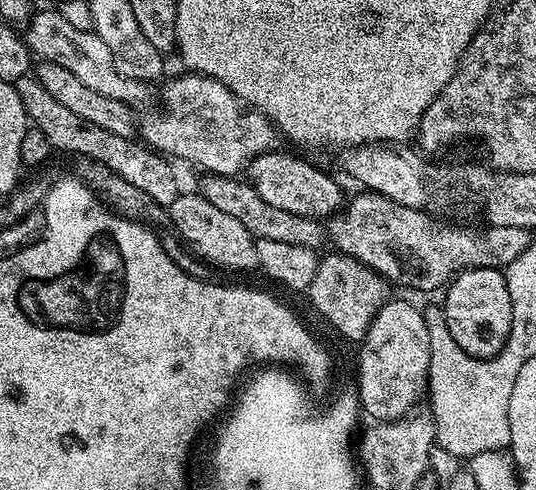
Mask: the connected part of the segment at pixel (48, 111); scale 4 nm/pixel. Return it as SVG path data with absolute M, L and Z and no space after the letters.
M30 73L19 77L16 81L19 101L23 101L25 115L36 130L42 131L51 141L54 152L66 151L66 156L82 154L110 166L128 184L135 185L142 192L147 193L159 205L169 208L177 199L177 175L173 172L174 164L159 151L136 138L119 137L119 133L107 133L107 129L99 129L99 125L91 125L91 121L83 121L83 117L71 113L67 105L55 101L47 89L38 81L36 74Z

